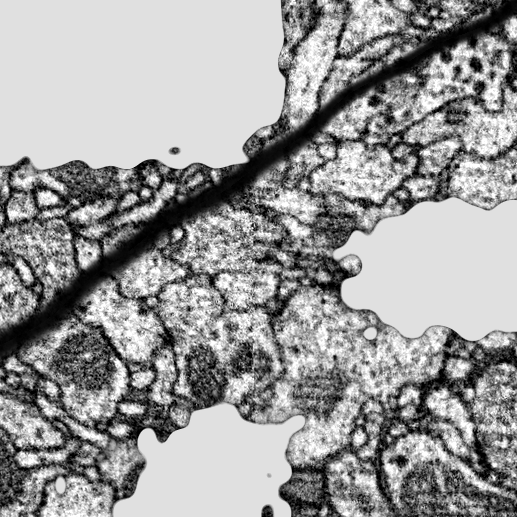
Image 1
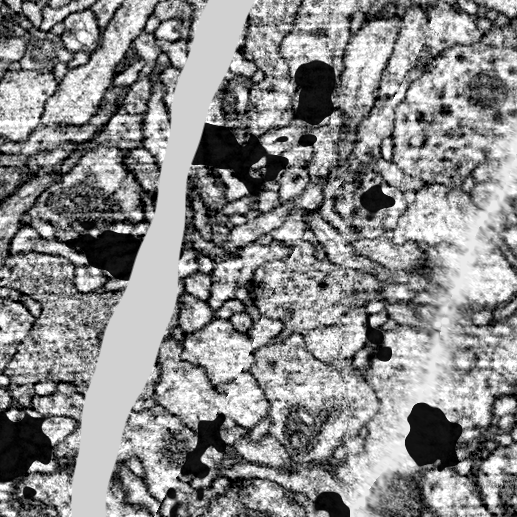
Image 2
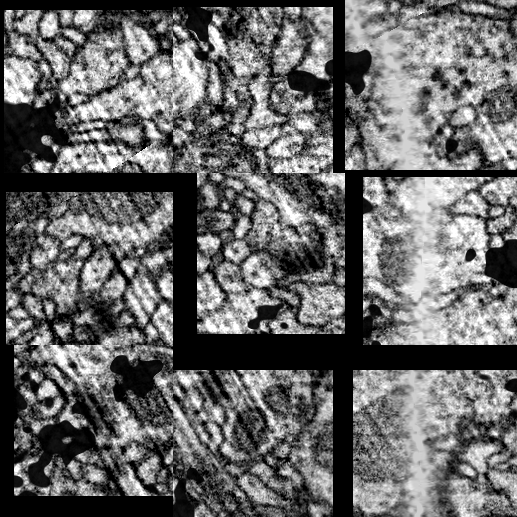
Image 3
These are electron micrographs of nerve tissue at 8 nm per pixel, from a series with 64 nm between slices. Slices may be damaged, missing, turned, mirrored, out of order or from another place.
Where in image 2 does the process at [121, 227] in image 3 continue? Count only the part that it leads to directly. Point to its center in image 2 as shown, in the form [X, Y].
[100, 192]

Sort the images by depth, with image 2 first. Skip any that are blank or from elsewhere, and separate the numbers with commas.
2, 1, 3

